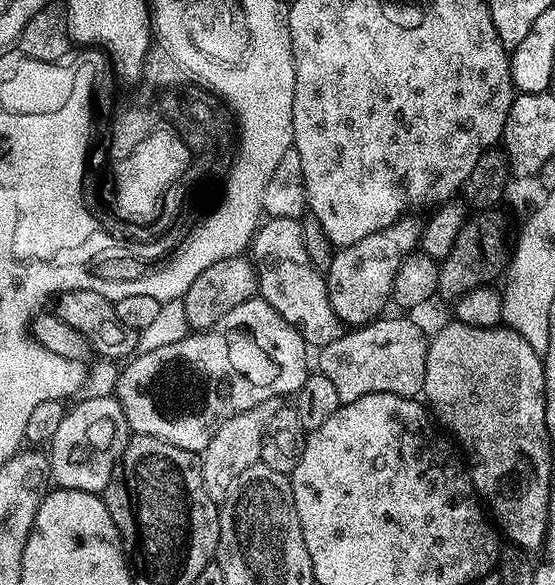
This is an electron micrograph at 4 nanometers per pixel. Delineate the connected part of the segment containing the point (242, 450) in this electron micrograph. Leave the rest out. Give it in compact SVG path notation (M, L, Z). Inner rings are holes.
M280 399L259 402L251 410L243 410L243 414L235 414L235 418L227 418L217 428L215 438L205 447L199 463L203 474L203 486L207 486L207 494L215 501L224 501L229 494L229 487L247 470L247 466L258 463L261 458L263 430L267 422L271 422L271 414L283 406Z

